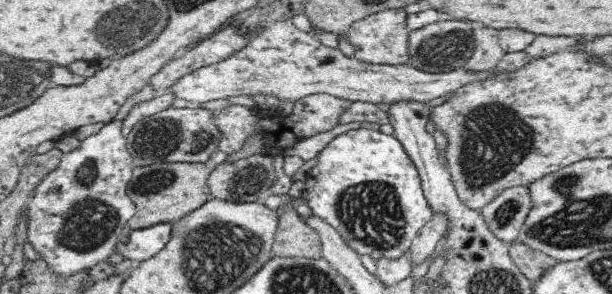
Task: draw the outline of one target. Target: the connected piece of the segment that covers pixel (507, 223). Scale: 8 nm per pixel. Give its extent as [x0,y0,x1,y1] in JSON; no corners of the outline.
[480,186,531,244]

